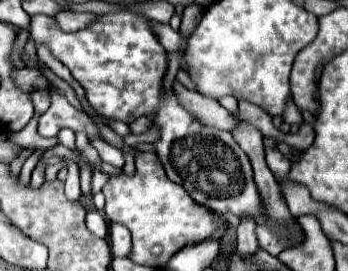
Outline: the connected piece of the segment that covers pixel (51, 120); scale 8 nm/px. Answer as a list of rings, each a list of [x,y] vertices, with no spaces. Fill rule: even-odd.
[[[52,83],[48,85],[48,93],[50,93],[50,109],[40,117],[40,123],[38,123],[40,137],[56,137],[58,131],[64,127],[70,127],[72,131],[86,131],[88,137],[100,135],[92,119],[86,113],[74,109]]]

